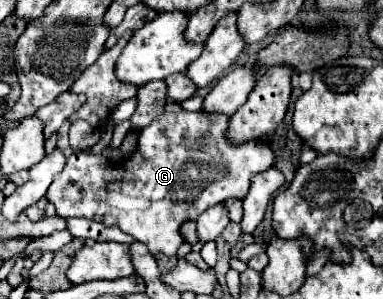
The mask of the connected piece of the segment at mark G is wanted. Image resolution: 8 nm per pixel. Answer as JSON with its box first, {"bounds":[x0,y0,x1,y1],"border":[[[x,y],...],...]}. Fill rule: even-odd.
{"bounds":[47,103,273,255],"border":[[[167,103],[165,113],[149,127],[139,131],[137,151],[129,159],[107,165],[103,155],[93,155],[87,151],[73,153],[67,159],[65,169],[49,187],[47,199],[55,205],[59,217],[85,217],[91,221],[99,221],[105,227],[119,227],[135,241],[145,243],[151,255],[177,255],[177,249],[185,243],[185,239],[179,235],[179,227],[185,221],[197,221],[197,217],[205,209],[219,205],[231,197],[243,199],[249,191],[251,177],[273,165],[273,151],[267,143],[249,141],[245,145],[231,145],[225,141],[225,131],[225,115],[205,117],[203,113],[183,111],[179,103]]]}

